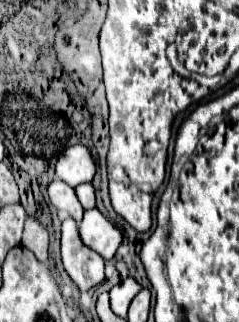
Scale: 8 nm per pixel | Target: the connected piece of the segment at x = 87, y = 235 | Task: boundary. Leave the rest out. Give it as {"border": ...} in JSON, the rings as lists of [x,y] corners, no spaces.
{"border":[[[97,208],[85,210],[79,222],[79,236],[85,246],[95,250],[103,260],[111,260],[123,240],[121,230],[111,224]]]}

